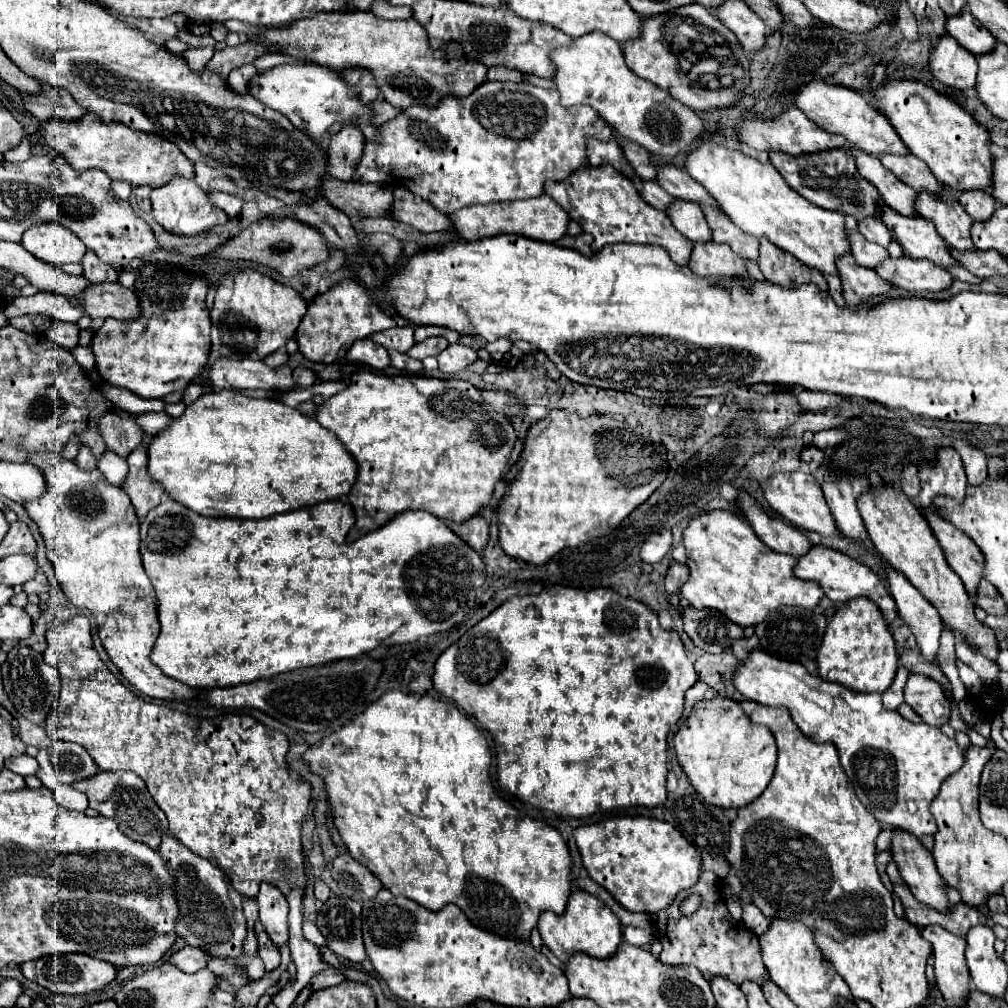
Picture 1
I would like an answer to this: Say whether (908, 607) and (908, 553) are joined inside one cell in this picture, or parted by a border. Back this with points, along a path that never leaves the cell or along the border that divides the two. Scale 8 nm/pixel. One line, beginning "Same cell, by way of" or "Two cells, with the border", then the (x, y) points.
Two cells, with the border (881, 559), (885, 560), (893, 569), (905, 575), (911, 582), (911, 585), (918, 589), (919, 593), (929, 603), (933, 604), (944, 625)

